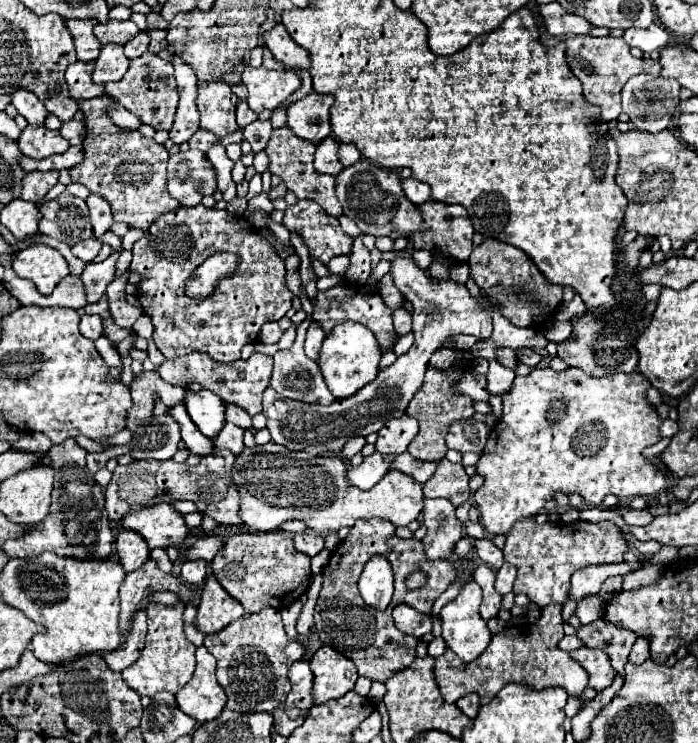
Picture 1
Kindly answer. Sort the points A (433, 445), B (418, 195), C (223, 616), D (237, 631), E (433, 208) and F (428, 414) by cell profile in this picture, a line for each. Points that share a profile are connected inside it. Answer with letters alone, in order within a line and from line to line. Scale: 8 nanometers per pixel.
A F
B
C
D
E

